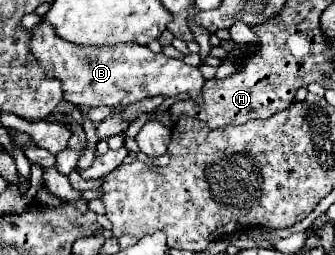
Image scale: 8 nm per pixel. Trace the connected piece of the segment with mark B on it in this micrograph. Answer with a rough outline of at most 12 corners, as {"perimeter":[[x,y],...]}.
{"perimeter":[[44,19],[32,53],[72,105],[198,99],[190,67],[148,47],[64,43]]}

